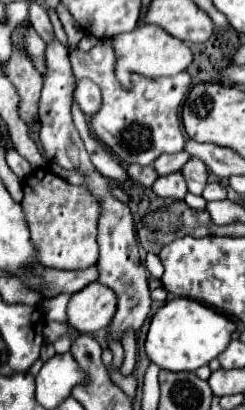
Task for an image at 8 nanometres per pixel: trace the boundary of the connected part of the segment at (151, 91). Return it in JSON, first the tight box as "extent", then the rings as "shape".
{"extent":[70,41,191,165],"shape":[[[99,41],[91,51],[83,53],[75,49],[70,53],[70,62],[73,75],[77,79],[91,79],[101,87],[103,93],[103,107],[99,113],[91,119],[91,131],[93,135],[111,149],[115,157],[119,157],[121,163],[131,165],[151,165],[161,155],[173,155],[183,149],[183,125],[179,123],[179,107],[183,105],[183,99],[187,97],[187,91],[191,87],[189,73],[179,73],[175,77],[163,77],[163,79],[143,79],[135,77],[135,85],[131,91],[123,91],[123,87],[117,83],[113,65],[115,65],[115,53],[111,51],[111,41]]]}

